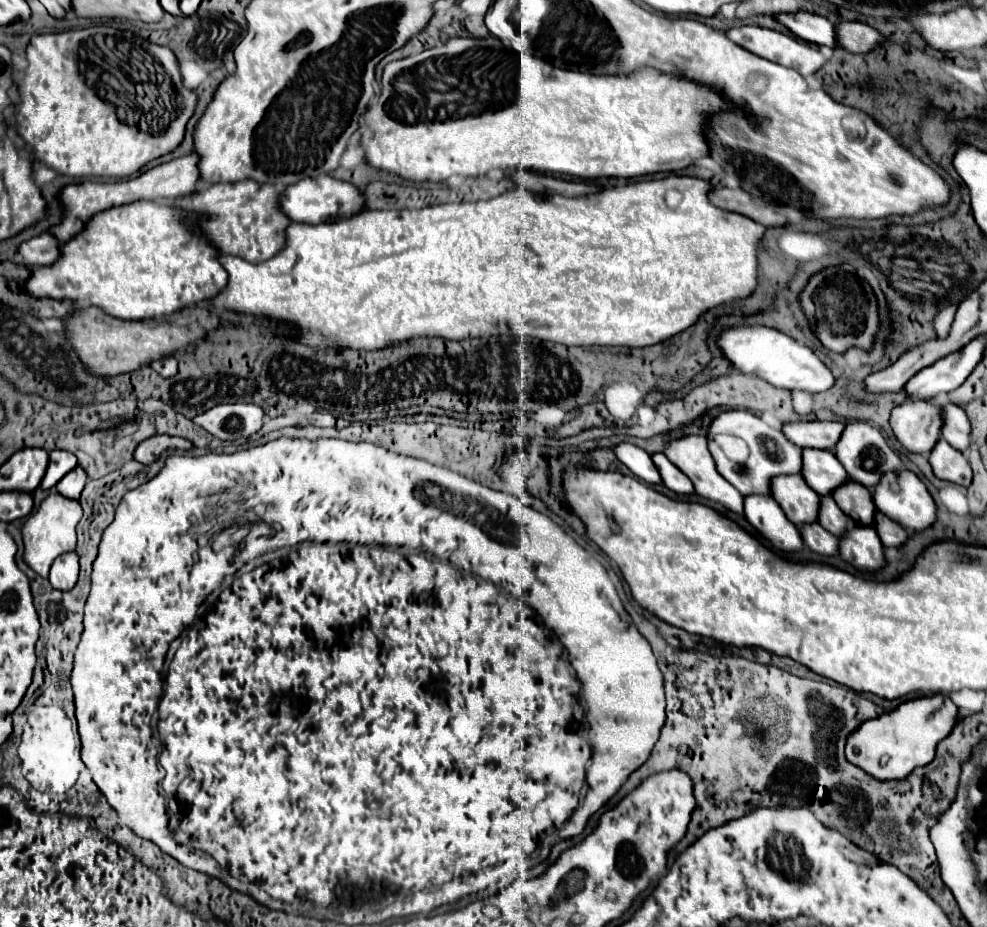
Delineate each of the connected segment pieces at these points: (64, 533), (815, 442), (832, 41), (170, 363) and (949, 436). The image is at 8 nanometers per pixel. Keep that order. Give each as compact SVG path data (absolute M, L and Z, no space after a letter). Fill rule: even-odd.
M52 492L40 508L24 522L22 526L22 540L24 540L24 562L42 578L48 578L48 570L56 556L64 552L72 552L76 548L76 524L82 518L80 502L60 496Z
M792 422L786 424L784 434L800 448L832 450L844 432L842 422Z
M796 12L796 14L778 14L776 20L788 26L798 38L806 42L812 42L816 46L828 46L828 48L838 46L836 28L824 16L810 14L810 12Z
M174 356L164 358L164 360L158 360L158 362L152 362L150 368L154 368L162 378L172 378L178 372L178 360Z
M946 404L944 408L942 438L956 450L964 452L970 446L970 420L966 412L956 404Z

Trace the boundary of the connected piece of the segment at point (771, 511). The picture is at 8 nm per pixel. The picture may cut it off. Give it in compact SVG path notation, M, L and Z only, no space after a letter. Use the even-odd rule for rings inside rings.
M746 496L744 516L756 528L756 532L772 544L774 550L792 554L804 548L800 530L788 522L786 514L772 496Z

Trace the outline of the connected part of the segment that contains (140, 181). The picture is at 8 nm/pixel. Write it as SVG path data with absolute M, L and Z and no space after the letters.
M188 154L176 160L170 160L166 164L160 164L144 174L140 174L138 178L132 180L124 180L124 182L116 182L116 184L98 184L98 182L82 182L82 184L72 184L66 186L60 194L60 200L66 208L64 220L62 224L52 228L52 234L56 234L56 238L64 244L68 242L72 236L80 234L84 230L82 224L88 224L88 220L108 208L114 206L124 206L136 200L158 200L158 198L170 198L170 200L178 200L184 196L194 194L196 184L200 180L200 172L198 172L198 154Z

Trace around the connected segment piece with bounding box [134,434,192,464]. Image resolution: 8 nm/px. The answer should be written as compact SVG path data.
M158 434L158 436L152 436L144 442L138 444L136 452L134 452L134 460L142 462L142 464L150 464L154 462L164 450L168 448L176 448L176 450L190 450L192 448L192 442L188 442L186 438L178 438L178 436L168 436L168 434Z

